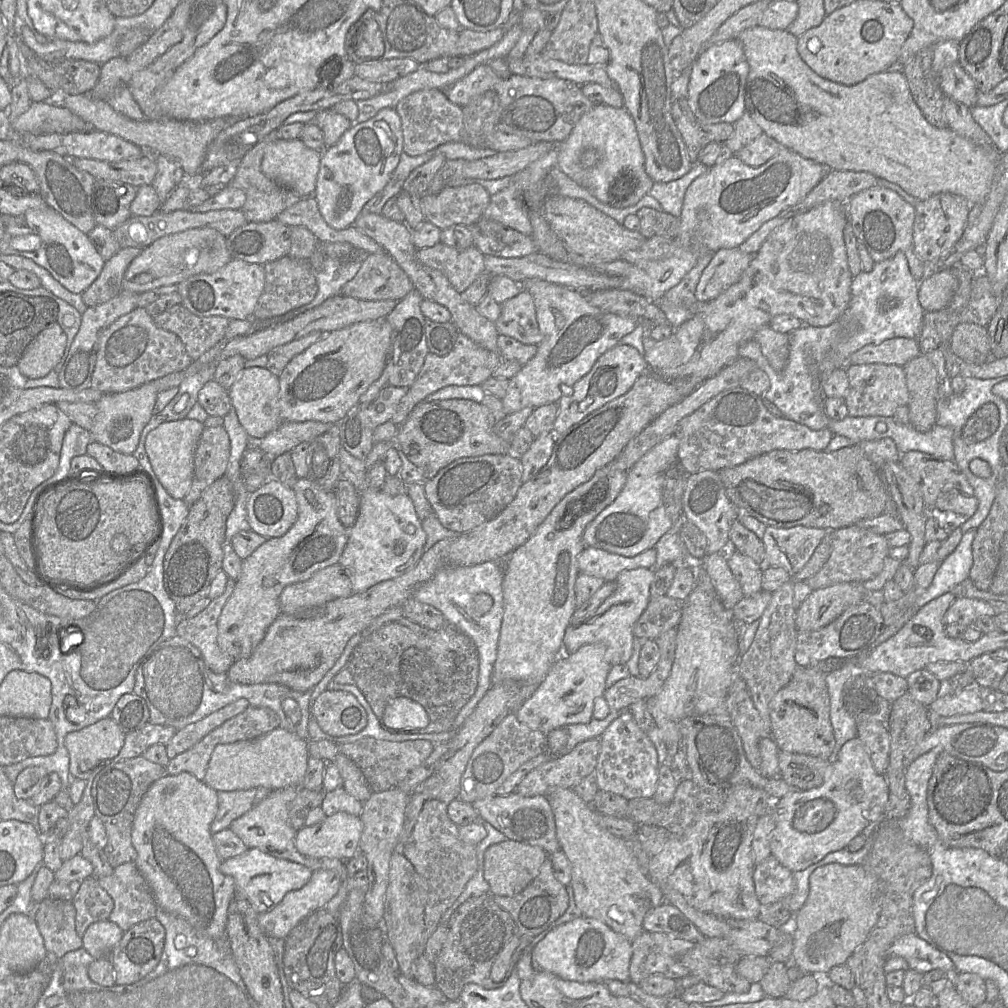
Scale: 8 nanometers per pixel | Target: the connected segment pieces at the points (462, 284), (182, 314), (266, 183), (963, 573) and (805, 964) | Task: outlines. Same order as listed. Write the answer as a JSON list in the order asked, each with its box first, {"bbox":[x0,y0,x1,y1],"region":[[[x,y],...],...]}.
[{"bbox":[417,243,485,293],"region":[[[438,243],[417,250],[417,260],[424,266],[442,272],[453,288],[463,293],[485,270],[484,254],[476,247],[458,250]]]},{"bbox":[153,304,229,361],"region":[[[182,304],[174,305],[153,317],[155,325],[176,334],[185,346],[192,361],[224,343],[229,319],[222,316],[201,317]]]},{"bbox":[229,131,302,222],"region":[[[277,131],[270,133],[261,142],[256,144],[240,160],[236,175],[229,186],[241,189],[246,195],[246,201],[241,208],[247,222],[270,222],[286,210],[298,203],[302,198],[292,190],[267,178],[262,170],[261,163],[266,147],[277,140]]]},{"bbox":[915,529,976,608],"region":[[[976,529],[963,533],[956,549],[941,561],[938,570],[930,586],[915,601],[917,608],[929,601],[953,589],[969,578],[969,572],[973,564],[972,542],[976,535]]]},{"bbox":[788,863,882,978],"region":[[[830,863],[816,869],[809,878],[810,892],[803,907],[788,920],[792,926],[792,964],[803,973],[824,978],[835,966],[843,965],[860,947],[876,925],[882,903],[882,882],[862,865]]]}]

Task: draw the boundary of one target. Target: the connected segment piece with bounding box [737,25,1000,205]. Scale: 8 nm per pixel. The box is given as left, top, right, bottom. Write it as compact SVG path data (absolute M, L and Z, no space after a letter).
M761 26L743 31L737 38L742 44L744 55L749 65L749 73L745 88L745 112L762 128L763 133L775 139L785 148L794 151L806 159L815 161L828 170L869 172L877 178L883 178L900 186L906 193L918 200L925 200L934 194L948 192L965 198L970 205L980 203L988 194L995 174L1000 152L995 146L978 146L968 139L958 135L949 127L937 128L931 125L923 116L915 103L907 79L901 69L890 69L868 76L855 85L843 85L820 77L800 57L797 51L798 37L788 30L771 30Z

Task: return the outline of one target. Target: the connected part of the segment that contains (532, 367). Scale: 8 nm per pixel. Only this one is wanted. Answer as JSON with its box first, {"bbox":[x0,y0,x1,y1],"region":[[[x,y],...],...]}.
{"bbox":[501,279,639,415],"region":[[[529,279],[522,283],[524,289],[531,294],[534,300],[536,319],[543,340],[537,346],[536,355],[509,380],[507,393],[501,400],[506,415],[525,407],[535,409],[542,405],[557,403],[578,380],[591,370],[603,353],[616,346],[620,339],[631,333],[639,323],[634,318],[605,312],[591,305],[584,295],[585,291],[577,291],[541,279]]]}

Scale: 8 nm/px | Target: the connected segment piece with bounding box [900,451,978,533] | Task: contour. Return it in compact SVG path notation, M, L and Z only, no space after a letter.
M909 451L901 455L900 463L920 487L927 518L934 518L947 532L961 527L976 512L978 500L974 490L954 461L920 451Z

